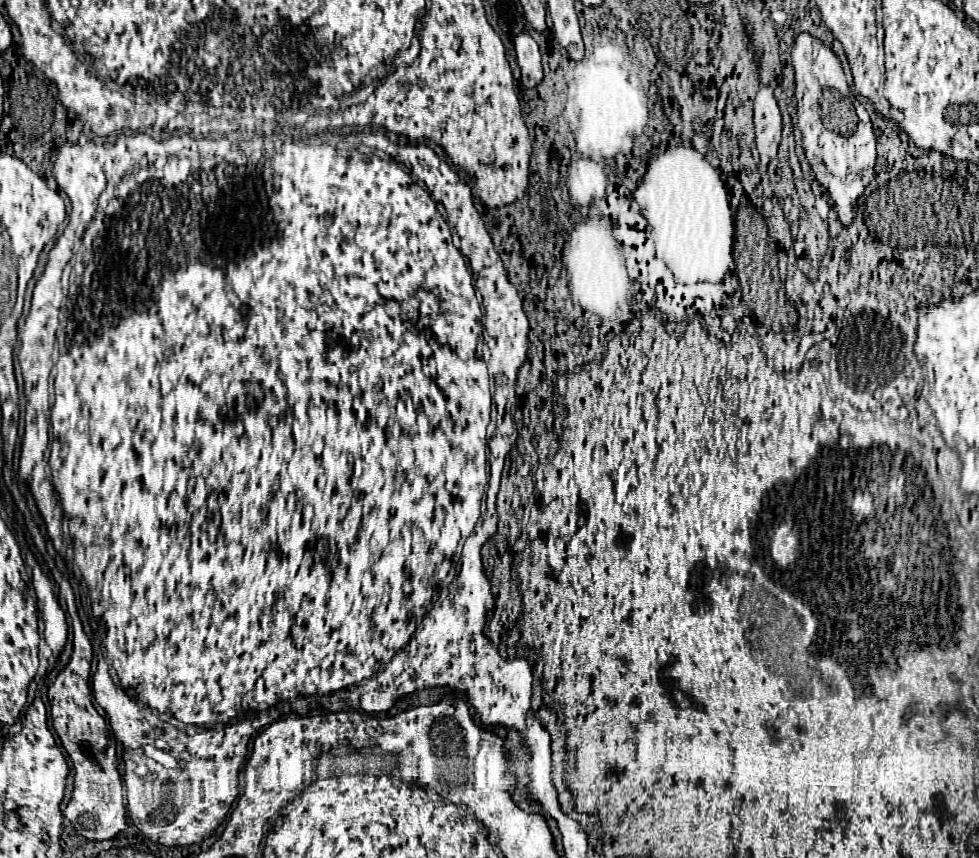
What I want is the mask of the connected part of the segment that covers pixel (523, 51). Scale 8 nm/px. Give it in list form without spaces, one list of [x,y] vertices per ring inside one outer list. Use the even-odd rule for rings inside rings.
[[[520,33],[514,39],[514,45],[516,45],[518,67],[522,71],[522,85],[536,87],[542,81],[542,61],[536,41],[528,33]]]

